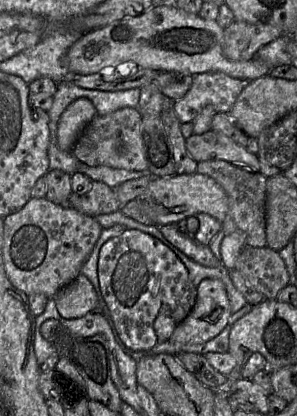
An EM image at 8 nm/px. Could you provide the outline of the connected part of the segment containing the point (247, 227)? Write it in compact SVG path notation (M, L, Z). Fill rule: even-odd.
M223 160L198 162L197 172L214 179L222 187L228 198L229 209L222 222L222 231L225 234L242 236L248 247L267 247L266 187L268 178Z

